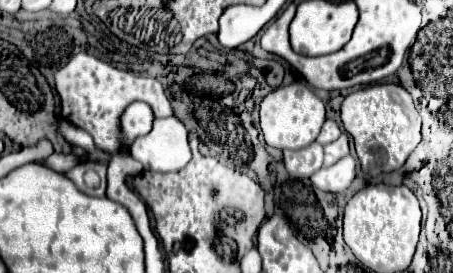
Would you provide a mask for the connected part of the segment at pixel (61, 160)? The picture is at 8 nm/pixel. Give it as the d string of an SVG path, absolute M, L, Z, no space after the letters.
M53 152L51 156L47 156L45 160L41 160L39 164L51 168L53 172L59 172L59 174L65 174L65 170L71 170L75 164L79 162L77 156L71 156L71 154L59 154L59 152Z

